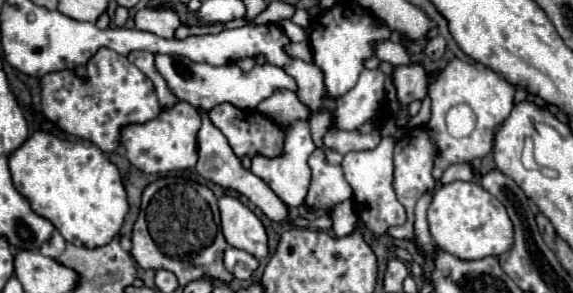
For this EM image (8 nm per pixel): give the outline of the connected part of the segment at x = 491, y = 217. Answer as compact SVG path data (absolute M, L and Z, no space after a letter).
M454 181L436 189L428 207L428 223L434 243L458 259L498 257L514 245L514 229L506 209L476 181Z

